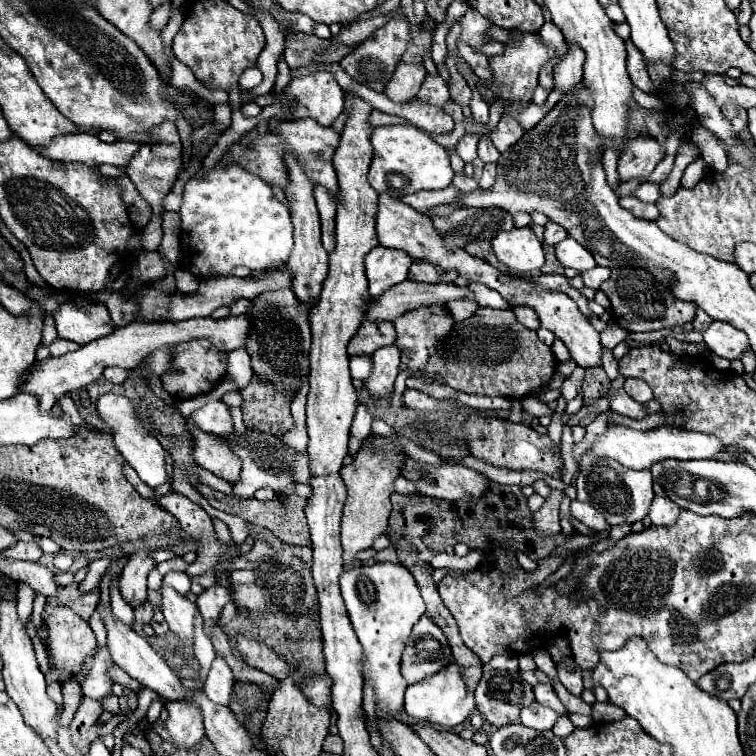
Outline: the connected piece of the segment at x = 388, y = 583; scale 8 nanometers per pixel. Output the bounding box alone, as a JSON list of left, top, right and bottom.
[341,562,425,714]

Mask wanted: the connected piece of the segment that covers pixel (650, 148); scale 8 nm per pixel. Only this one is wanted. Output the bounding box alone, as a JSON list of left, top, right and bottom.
[617,138,663,182]

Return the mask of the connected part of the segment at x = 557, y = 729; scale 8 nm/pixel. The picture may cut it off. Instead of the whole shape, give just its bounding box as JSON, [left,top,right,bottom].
[551,716,575,738]

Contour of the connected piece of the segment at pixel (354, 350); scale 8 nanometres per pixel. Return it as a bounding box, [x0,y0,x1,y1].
[347,318,397,356]

